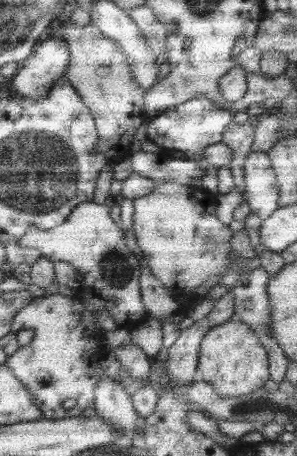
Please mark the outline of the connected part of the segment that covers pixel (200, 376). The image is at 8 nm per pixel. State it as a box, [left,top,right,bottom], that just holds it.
[195,319,270,397]

